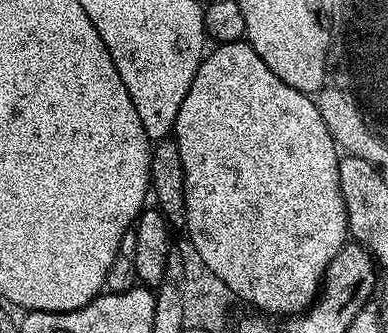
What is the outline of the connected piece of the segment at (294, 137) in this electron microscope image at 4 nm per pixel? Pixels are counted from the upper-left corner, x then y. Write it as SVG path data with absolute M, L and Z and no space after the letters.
M248 41L240 43L223 43L214 46L201 60L195 73L195 81L191 81L191 89L187 97L183 97L183 105L179 105L179 117L173 126L172 138L179 145L179 157L183 157L183 173L185 174L185 226L189 231L188 242L199 251L207 269L215 273L230 291L232 298L250 303L250 308L269 317L292 317L304 315L313 306L313 300L325 278L327 265L331 265L331 257L344 249L349 239L347 213L343 205L343 193L339 189L339 148L334 142L316 102L310 96L291 89L291 85L283 85L267 65L263 65L263 57L251 49Z

